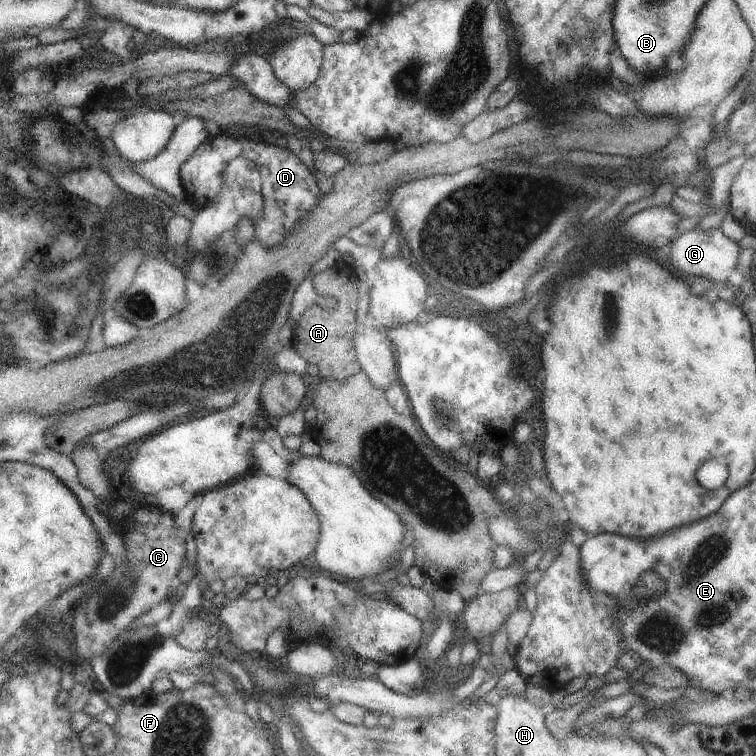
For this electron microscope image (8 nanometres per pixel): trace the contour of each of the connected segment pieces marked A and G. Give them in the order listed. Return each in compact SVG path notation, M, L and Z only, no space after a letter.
M340 258L331 267L312 276L312 287L317 296L329 296L336 301L331 309L321 308L317 304L307 306L296 320L291 334L290 347L309 364L317 366L318 376L322 379L343 380L356 372L360 366L355 358L352 344L355 330L355 310L357 306L357 272Z
M699 227L681 231L669 242L667 264L683 276L697 276L716 283L727 281L729 272L735 268L739 248L735 241L727 238L719 229L702 230Z

